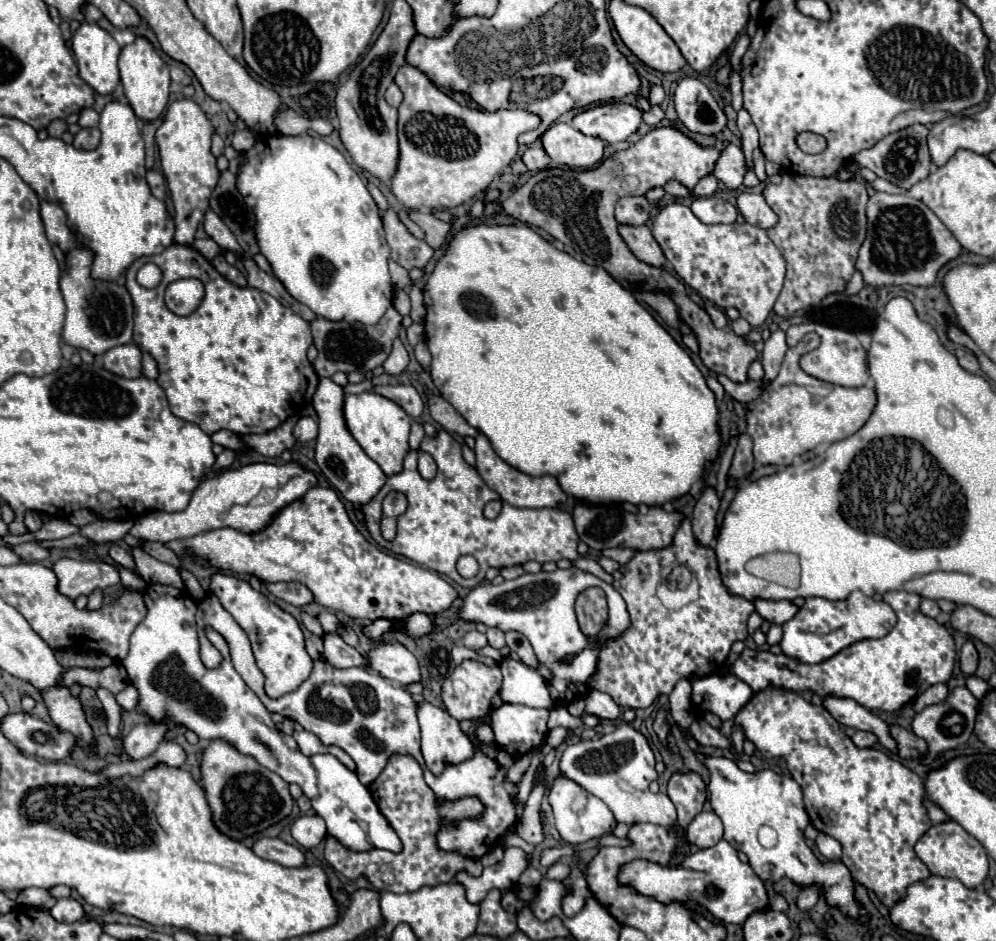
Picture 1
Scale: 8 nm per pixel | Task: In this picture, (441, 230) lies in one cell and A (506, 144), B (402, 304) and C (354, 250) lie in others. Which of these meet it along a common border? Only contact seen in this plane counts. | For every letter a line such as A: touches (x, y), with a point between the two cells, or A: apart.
A: touches (421, 209)
B: apart
C: apart

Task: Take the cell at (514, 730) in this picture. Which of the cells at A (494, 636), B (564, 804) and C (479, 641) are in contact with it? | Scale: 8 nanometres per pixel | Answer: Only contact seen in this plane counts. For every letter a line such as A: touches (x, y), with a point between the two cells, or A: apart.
A: apart
B: apart
C: apart

